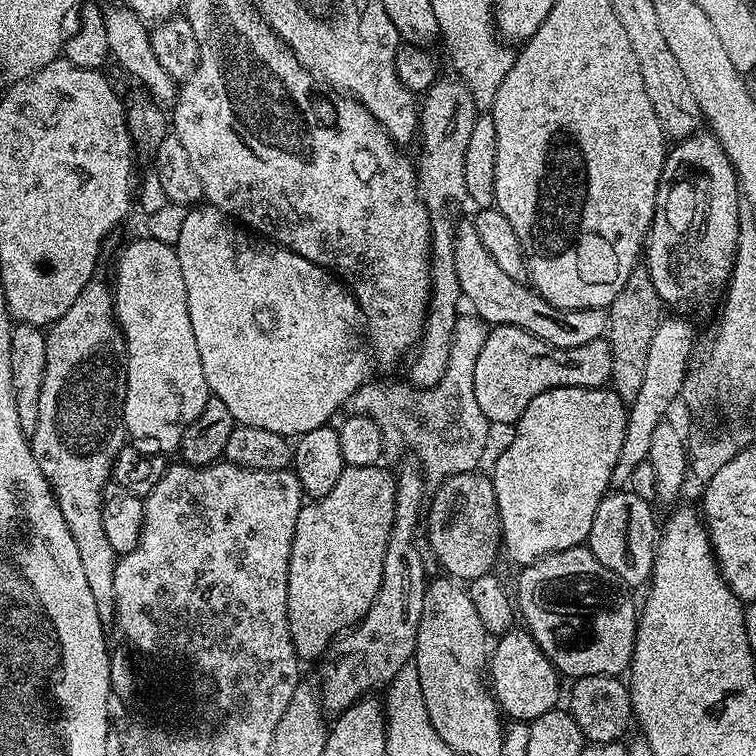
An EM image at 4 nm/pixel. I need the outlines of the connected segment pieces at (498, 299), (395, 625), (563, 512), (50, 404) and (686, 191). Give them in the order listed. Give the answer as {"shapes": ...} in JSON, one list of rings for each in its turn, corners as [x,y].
{"shapes":[[[[464,218],[456,224],[456,237],[454,238],[454,270],[458,274],[458,286],[460,295],[465,301],[472,303],[471,311],[479,316],[485,324],[495,326],[518,326],[530,334],[534,334],[542,342],[546,342],[555,348],[573,348],[574,346],[586,346],[586,342],[594,342],[601,339],[608,331],[607,308],[559,308],[546,298],[542,298],[535,288],[527,283],[510,278],[498,267],[498,262],[490,258],[490,250],[482,246],[482,238],[478,238],[478,230],[471,219]]],[[[404,459],[408,460],[402,461],[400,472],[395,473],[394,526],[390,530],[390,542],[386,542],[382,586],[378,586],[374,606],[370,606],[355,628],[343,633],[329,647],[322,660],[324,666],[320,670],[318,691],[320,702],[328,714],[345,712],[354,706],[354,702],[375,693],[372,692],[375,688],[383,689],[391,685],[398,670],[402,670],[416,655],[418,622],[422,622],[422,598],[426,587],[426,573],[420,557],[420,544],[416,540],[416,527],[419,524],[421,527],[422,511],[426,506],[426,477],[415,459]]],[[[611,387],[581,388],[579,391],[555,388],[546,390],[526,406],[516,421],[512,441],[490,469],[494,498],[500,515],[502,548],[516,566],[533,564],[542,556],[581,547],[594,526],[594,514],[610,491],[618,450],[626,434],[628,409]]],[[[93,278],[74,298],[74,306],[62,314],[56,323],[47,329],[46,335],[46,374],[42,378],[42,395],[38,398],[38,426],[30,434],[32,453],[56,496],[78,546],[78,558],[82,558],[82,571],[86,574],[86,586],[96,599],[96,609],[100,623],[108,626],[113,623],[116,614],[114,598],[114,570],[118,559],[114,546],[106,539],[102,530],[102,508],[104,488],[110,482],[112,467],[118,454],[126,447],[124,430],[124,395],[126,394],[126,345],[123,331],[116,319],[116,301],[111,287],[108,288]]],[[[697,130],[693,136],[673,143],[667,149],[658,182],[656,213],[646,241],[646,267],[654,278],[665,305],[684,304],[687,300],[704,300],[707,296],[723,293],[734,266],[738,246],[738,214],[742,194],[738,189],[736,171],[718,138],[708,130]]]]}

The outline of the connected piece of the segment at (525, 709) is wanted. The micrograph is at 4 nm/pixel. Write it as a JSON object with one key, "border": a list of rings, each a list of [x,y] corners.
{"border":[[[512,628],[509,629],[507,632],[503,633],[497,640],[499,640],[496,644],[493,645],[490,657],[489,657],[489,663],[488,663],[488,676],[490,679],[490,688],[493,693],[493,696],[495,696],[497,703],[501,707],[501,711],[508,717],[508,715],[516,720],[524,720],[523,722],[531,722],[536,720],[538,717],[541,717],[542,714],[548,713],[550,711],[553,711],[557,704],[556,702],[559,700],[561,701],[562,698],[562,692],[560,696],[560,674],[556,670],[555,667],[553,667],[551,660],[545,653],[541,650],[541,648],[538,646],[537,642],[533,637],[531,636],[531,633],[528,632],[527,629],[521,628],[521,630],[518,630],[518,628]]]}

